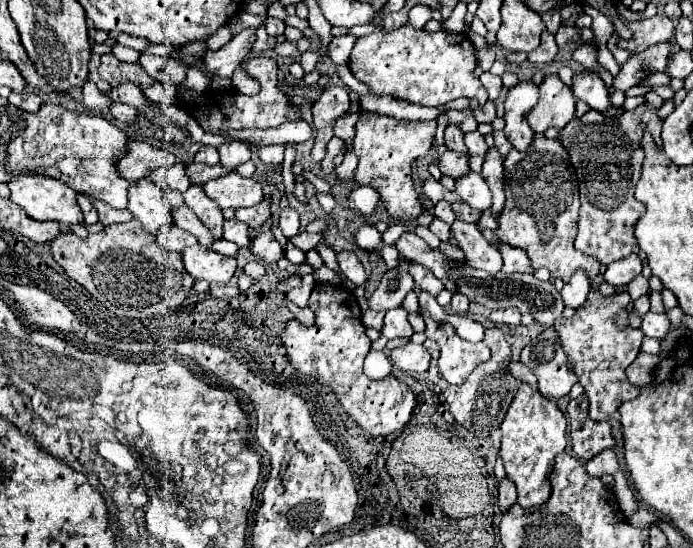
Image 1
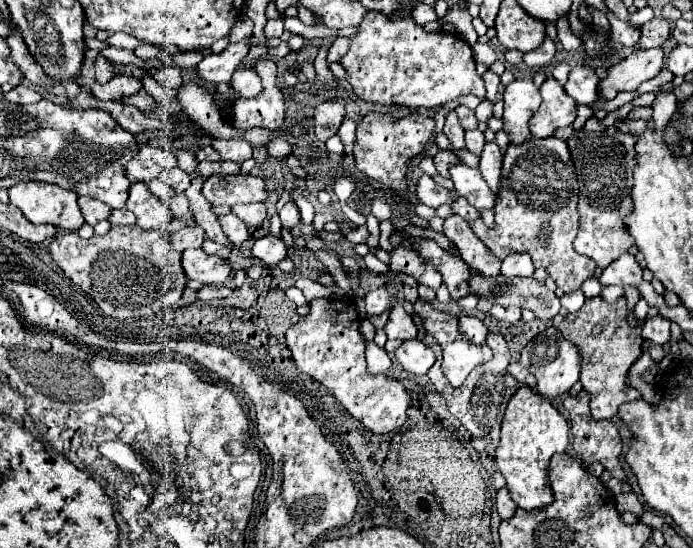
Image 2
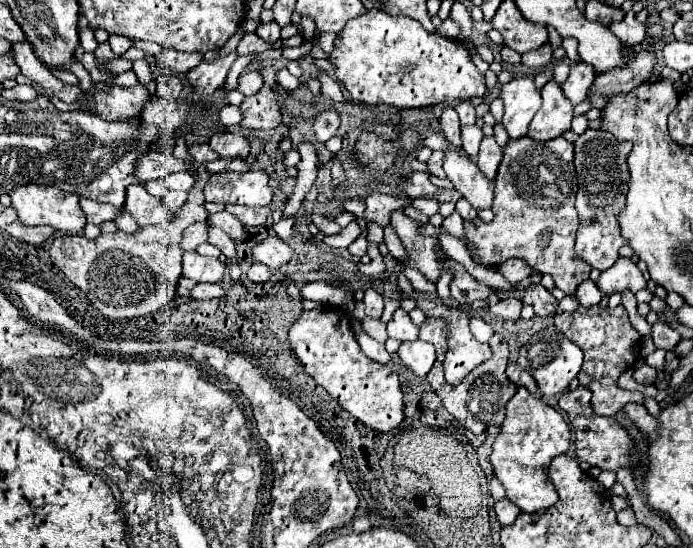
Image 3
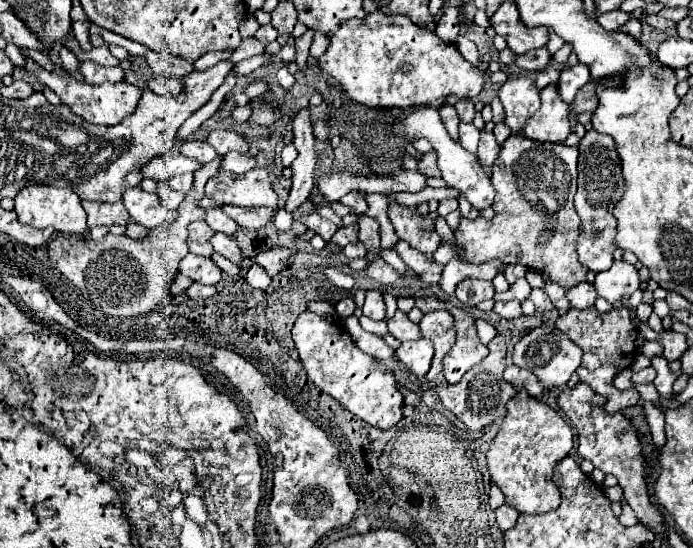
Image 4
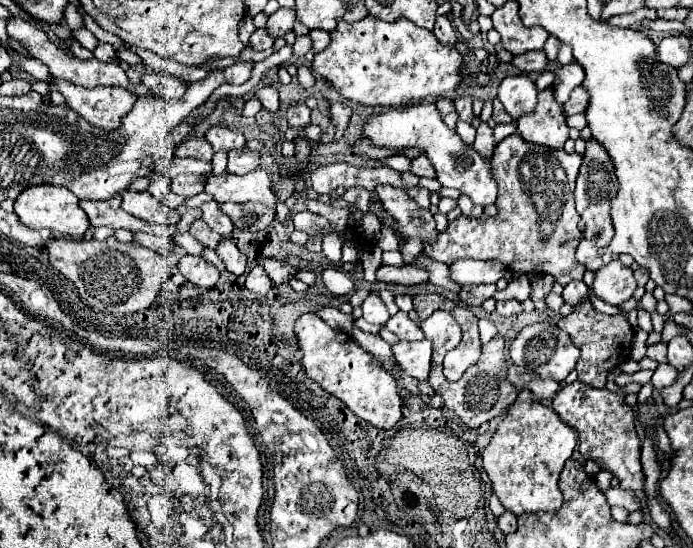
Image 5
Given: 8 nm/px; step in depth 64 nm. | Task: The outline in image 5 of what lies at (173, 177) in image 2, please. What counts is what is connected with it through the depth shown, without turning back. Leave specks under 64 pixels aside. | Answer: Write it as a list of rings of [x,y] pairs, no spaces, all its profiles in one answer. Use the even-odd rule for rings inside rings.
[[[180,174],[172,178],[172,192],[178,196],[196,196],[204,192],[204,176],[198,174]]]

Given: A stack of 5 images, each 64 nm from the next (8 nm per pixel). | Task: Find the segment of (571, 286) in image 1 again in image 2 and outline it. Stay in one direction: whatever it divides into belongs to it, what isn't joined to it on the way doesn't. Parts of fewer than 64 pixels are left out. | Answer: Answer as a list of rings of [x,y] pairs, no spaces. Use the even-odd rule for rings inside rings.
[[[576,290],[576,292],[572,292],[572,294],[564,294],[564,296],[562,296],[562,308],[568,310],[568,312],[576,312],[576,310],[582,308],[584,300],[586,300],[586,298],[584,298],[582,290]]]

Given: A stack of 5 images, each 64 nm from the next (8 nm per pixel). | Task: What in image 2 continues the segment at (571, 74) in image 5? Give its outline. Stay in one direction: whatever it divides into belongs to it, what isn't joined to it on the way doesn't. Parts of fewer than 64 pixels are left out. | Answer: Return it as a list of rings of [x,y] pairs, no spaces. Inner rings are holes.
[[[578,64],[572,68],[564,90],[576,104],[594,104],[600,100],[598,82],[600,78],[592,68],[588,68],[588,64]]]

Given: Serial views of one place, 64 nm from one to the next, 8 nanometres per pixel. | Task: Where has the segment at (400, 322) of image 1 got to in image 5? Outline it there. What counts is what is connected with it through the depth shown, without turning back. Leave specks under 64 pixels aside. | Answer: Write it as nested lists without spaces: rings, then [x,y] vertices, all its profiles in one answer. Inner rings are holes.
[[[396,312],[396,314],[388,320],[386,328],[392,330],[400,340],[422,340],[422,338],[424,338],[420,326],[418,326],[416,322],[412,322],[406,312]]]

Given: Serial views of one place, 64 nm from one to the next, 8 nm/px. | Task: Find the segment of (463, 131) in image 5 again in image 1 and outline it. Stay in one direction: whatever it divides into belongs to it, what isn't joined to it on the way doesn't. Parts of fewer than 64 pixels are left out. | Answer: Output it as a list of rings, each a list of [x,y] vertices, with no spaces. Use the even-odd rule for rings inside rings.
[[[478,130],[466,134],[466,146],[468,146],[470,154],[480,154],[480,156],[484,156],[486,150],[488,150],[488,146],[484,142],[484,136]]]

